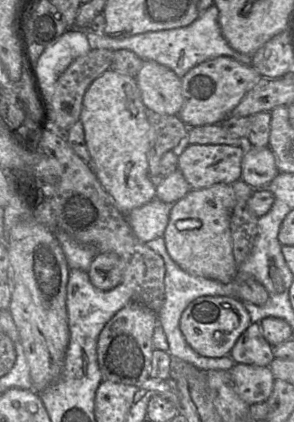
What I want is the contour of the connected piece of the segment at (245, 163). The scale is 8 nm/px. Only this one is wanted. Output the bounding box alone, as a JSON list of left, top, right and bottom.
[241,147,277,189]

